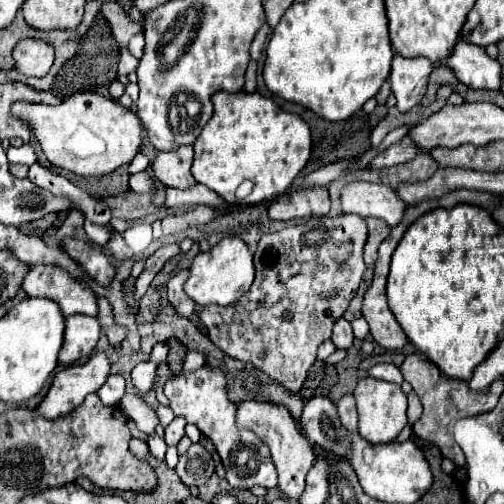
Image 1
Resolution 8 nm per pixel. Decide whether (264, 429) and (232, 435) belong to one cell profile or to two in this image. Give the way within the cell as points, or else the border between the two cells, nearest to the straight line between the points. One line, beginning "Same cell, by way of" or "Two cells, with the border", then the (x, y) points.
Two cells, with the border (236, 402), (236, 424), (240, 428), (251, 430), (269, 448), (278, 475), (278, 488)

